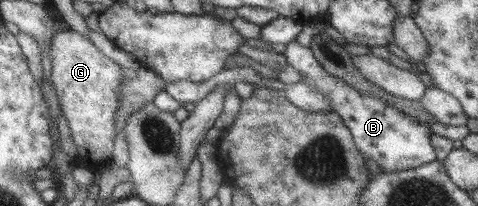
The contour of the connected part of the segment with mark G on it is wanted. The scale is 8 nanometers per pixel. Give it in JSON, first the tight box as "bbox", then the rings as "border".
{"bbox":[49,28,123,176],"border":[[[70,28],[51,36],[49,61],[53,91],[76,147],[73,161],[76,167],[97,176],[101,167],[111,164],[116,133],[114,119],[119,105],[119,86],[123,80],[122,68],[106,58],[88,39]]]}

